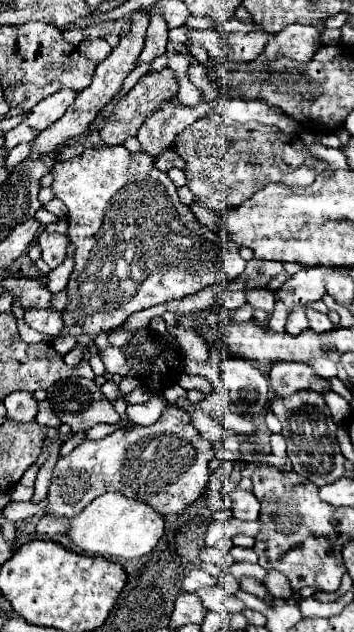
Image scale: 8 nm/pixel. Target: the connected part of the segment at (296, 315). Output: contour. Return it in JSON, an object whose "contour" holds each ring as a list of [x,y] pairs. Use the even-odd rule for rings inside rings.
{"contour":[[[295,307],[295,309],[289,313],[285,331],[289,331],[291,335],[299,335],[299,333],[305,331],[305,329],[309,329],[309,321],[307,321],[307,315],[305,315],[305,307]]]}

